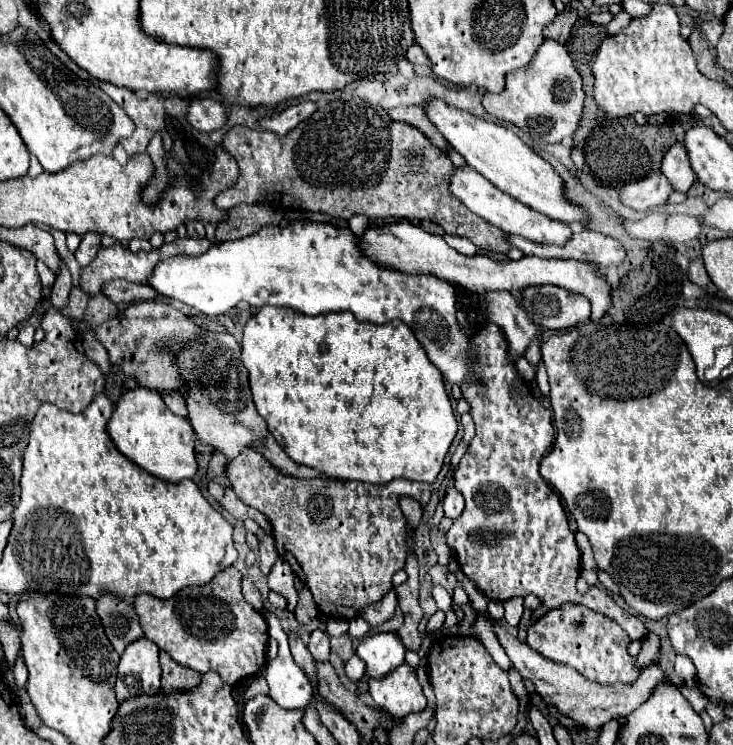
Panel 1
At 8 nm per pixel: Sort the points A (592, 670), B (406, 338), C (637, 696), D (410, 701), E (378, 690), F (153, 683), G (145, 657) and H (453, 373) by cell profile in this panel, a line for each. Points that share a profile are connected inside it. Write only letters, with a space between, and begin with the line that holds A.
A
B
C
D E
F G
H

